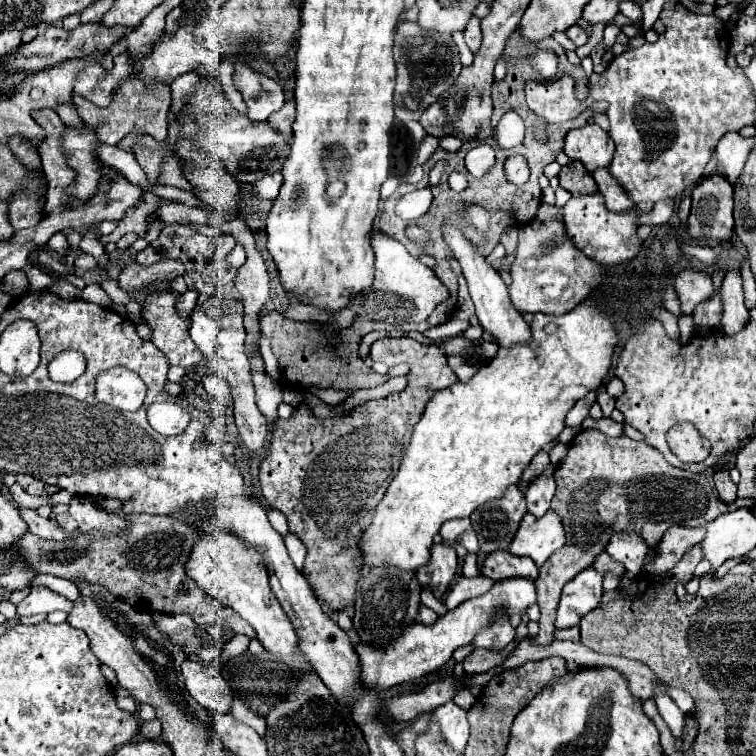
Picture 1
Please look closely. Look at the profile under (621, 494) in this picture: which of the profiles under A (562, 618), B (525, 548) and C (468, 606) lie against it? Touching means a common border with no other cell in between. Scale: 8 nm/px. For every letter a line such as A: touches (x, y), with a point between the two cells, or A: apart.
A: touches (561, 593)
B: touches (564, 536)
C: touches (535, 591)

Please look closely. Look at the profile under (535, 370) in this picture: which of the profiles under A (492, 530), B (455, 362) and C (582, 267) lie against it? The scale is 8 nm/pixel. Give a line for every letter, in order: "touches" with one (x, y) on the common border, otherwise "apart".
A: touches (493, 499)
B: touches (479, 369)
C: touches (561, 314)

